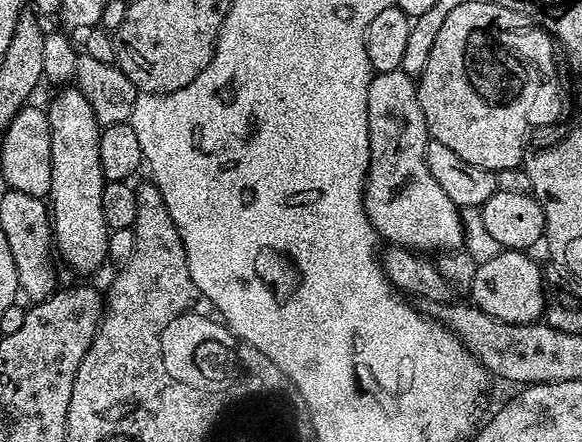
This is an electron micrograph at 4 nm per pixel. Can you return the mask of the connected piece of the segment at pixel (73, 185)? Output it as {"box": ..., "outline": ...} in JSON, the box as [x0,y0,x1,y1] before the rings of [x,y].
{"box":[46,88,109,270],"outline":[[[63,88],[46,107],[47,119],[51,125],[51,192],[49,195],[49,211],[53,246],[59,254],[75,270],[95,270],[102,262],[108,261],[107,239],[109,231],[105,224],[105,212],[101,212],[101,192],[104,176],[101,172],[99,156],[99,135],[101,127],[93,116],[93,108],[89,108],[89,100],[77,88]]]}

